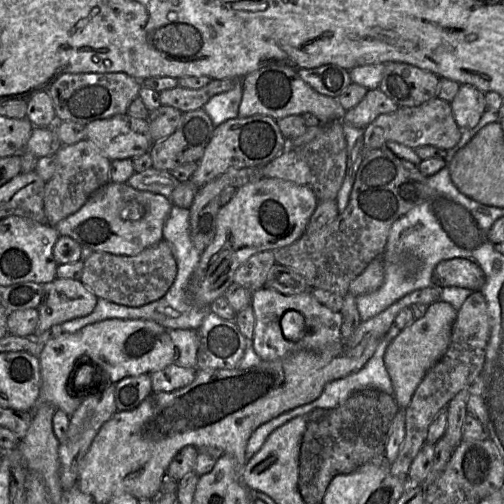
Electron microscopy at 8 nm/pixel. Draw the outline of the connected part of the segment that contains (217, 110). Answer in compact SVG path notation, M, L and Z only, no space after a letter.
M236 80L233 89L213 96L203 109L216 127L223 122L238 117L238 110L242 99L242 81Z

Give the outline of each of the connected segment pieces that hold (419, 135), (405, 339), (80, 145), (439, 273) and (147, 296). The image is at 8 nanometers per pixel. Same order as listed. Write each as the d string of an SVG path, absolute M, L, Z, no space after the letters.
M434 97L415 107L399 107L396 111L382 114L363 129L364 147L367 151L380 149L386 142L394 141L410 148L434 146L451 149L461 139L462 130L458 126L449 102Z
M438 300L428 305L423 317L415 319L391 341L384 362L392 381L395 400L401 409L406 408L426 372L444 355L452 334L457 310L448 302Z
M88 140L64 145L56 153L56 169L45 184L43 208L46 223L55 226L78 211L109 179L111 160L101 154Z
M452 258L439 262L433 271L433 284L439 287L461 287L478 291L486 277L481 267L467 258Z
M162 239L136 255L106 251L89 253L83 260L80 281L97 298L125 306L143 306L163 297L177 275L177 261L173 247Z

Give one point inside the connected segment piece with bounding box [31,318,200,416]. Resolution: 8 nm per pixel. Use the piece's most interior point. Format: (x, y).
(117, 348)

